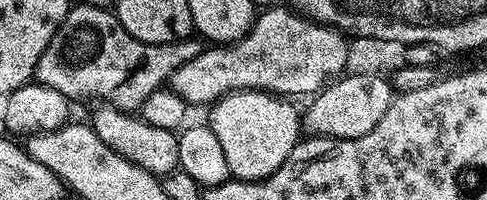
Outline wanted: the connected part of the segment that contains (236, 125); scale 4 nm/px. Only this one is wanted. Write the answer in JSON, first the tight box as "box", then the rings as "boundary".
{"box":[205,88,301,180],"boundary":[[[247,88],[243,92],[230,92],[210,105],[211,113],[205,117],[205,123],[221,141],[234,179],[263,180],[293,154],[301,139],[301,112],[291,104],[294,103],[290,99],[274,92]]]}

